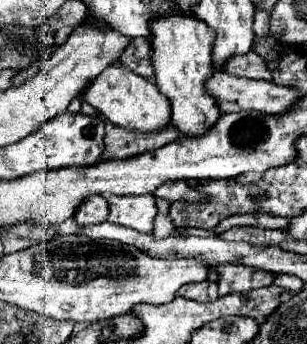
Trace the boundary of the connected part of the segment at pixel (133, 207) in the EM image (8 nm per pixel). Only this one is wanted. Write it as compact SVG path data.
M152 194L146 196L110 196L106 198L110 214L108 222L134 228L138 232L152 232L152 222L156 216L156 202Z

